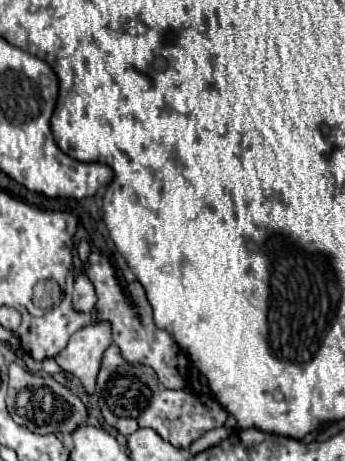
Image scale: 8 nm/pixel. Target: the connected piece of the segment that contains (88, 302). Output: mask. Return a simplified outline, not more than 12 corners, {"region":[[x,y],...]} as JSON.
{"region":[[85,269],[75,279],[73,307],[95,309],[95,287]]}

